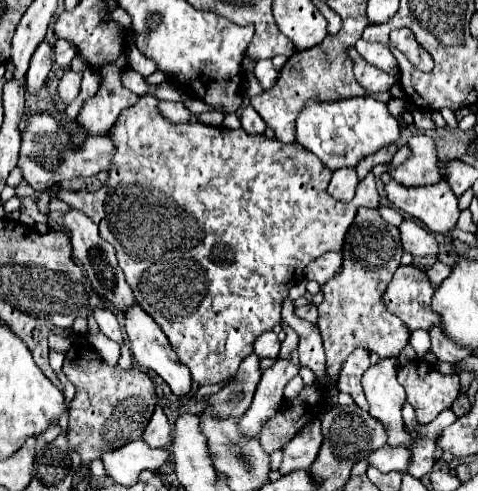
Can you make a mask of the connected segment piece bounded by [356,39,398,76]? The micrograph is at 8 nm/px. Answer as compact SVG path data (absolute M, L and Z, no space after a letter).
M359 39L356 42L356 50L368 64L388 72L390 76L398 76L398 64L396 64L392 52L384 44L370 44L370 42Z

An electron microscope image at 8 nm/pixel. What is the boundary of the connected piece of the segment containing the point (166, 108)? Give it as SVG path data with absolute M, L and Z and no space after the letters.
M160 102L158 110L162 112L162 116L166 116L172 122L188 122L192 116L190 110L180 102Z

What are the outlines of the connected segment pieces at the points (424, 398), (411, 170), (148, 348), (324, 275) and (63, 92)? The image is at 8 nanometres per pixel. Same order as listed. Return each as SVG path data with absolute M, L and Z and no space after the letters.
M412 360L402 366L402 386L406 388L410 404L416 408L420 424L432 422L460 394L458 376L444 376L434 364L424 360Z
M416 134L408 140L408 146L414 156L402 166L390 170L392 178L402 186L430 186L440 182L440 158L434 140L426 134Z
M134 304L124 314L124 326L126 326L126 334L128 334L128 346L132 350L132 356L134 356L136 364L138 366L144 366L144 368L152 368L154 372L158 372L168 382L168 386L172 388L172 392L176 396L188 394L190 392L190 386L192 386L190 372L178 360L178 356L174 354L170 342L166 342L166 336L162 334L162 330L158 330L158 324L154 322L154 318L150 318L138 304Z
M326 252L314 262L310 262L310 266L306 266L306 276L308 280L316 280L320 286L324 286L326 282L330 282L330 278L334 278L334 274L338 274L340 268L342 268L342 254Z
M66 70L64 76L60 78L56 94L64 106L68 106L80 94L80 80L82 80L82 74L74 70Z

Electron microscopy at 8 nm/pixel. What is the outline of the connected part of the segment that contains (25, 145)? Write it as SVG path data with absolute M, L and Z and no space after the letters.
M36 114L28 120L26 130L22 132L22 148L18 168L24 172L24 180L36 188L44 190L60 184L62 180L72 180L76 176L96 176L102 170L110 168L110 158L114 154L114 142L110 138L86 138L80 150L74 150L66 130L52 118L52 114Z

